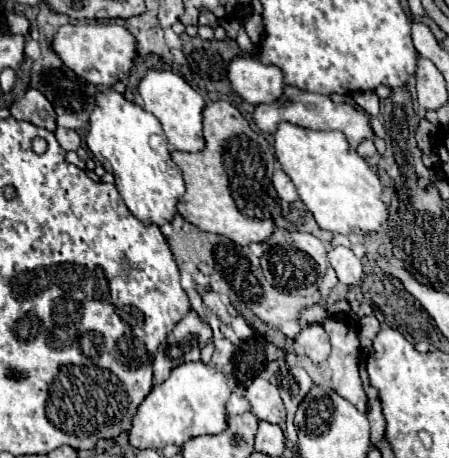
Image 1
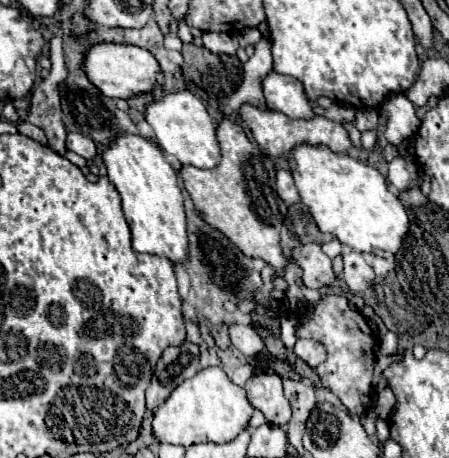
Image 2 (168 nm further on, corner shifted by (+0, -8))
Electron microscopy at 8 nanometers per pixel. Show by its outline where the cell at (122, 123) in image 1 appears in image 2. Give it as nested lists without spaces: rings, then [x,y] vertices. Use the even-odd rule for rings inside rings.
[[[118,136],[102,158],[110,182],[122,196],[122,208],[130,232],[134,228],[132,250],[162,256],[172,264],[184,264],[188,260],[188,236],[182,192],[178,188],[176,172],[168,164],[164,152],[142,136]]]

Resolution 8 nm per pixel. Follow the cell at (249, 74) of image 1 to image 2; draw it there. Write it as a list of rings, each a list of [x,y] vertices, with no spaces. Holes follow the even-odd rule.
[[[270,72],[262,82],[262,88],[268,108],[280,110],[296,120],[310,120],[316,116],[300,80],[278,72]]]

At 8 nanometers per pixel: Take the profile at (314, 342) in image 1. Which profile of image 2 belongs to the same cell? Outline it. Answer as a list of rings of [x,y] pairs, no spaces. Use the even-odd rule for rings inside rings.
[[[300,338],[294,346],[294,354],[298,358],[302,358],[312,368],[316,368],[318,364],[322,364],[326,360],[326,348],[316,340],[302,340]]]

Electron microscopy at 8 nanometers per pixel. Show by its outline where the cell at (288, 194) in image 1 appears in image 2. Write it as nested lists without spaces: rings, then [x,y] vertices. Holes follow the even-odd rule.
[[[278,170],[278,174],[276,174],[276,192],[286,204],[300,202],[300,194],[294,186],[294,178],[292,178],[290,170]]]

